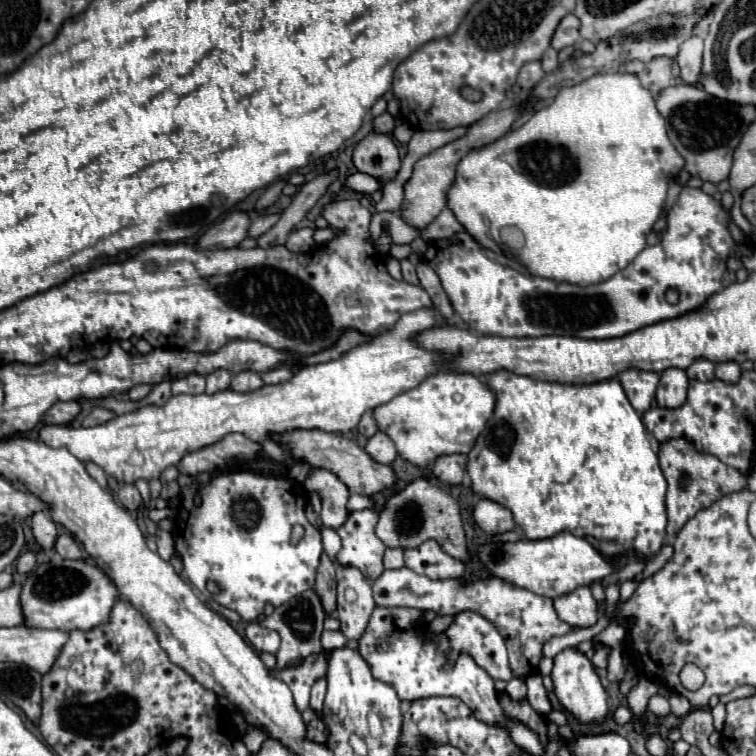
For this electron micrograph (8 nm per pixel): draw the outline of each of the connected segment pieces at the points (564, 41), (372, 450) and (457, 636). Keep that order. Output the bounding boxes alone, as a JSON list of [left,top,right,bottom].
[[551,14,579,50],[365,432,397,464],[445,610,513,682]]

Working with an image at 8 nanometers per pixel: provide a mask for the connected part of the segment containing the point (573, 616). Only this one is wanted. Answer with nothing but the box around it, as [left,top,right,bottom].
[553,588,599,628]

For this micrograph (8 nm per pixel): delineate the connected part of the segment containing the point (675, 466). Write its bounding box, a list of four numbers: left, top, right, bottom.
[659,438,747,536]

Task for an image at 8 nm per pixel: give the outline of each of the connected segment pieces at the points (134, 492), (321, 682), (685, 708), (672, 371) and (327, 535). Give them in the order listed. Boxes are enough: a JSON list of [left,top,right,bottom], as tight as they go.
[[119,484,141,510],[311,676,327,714],[669,694,691,716],[657,368,687,408],[321,528,341,562]]

